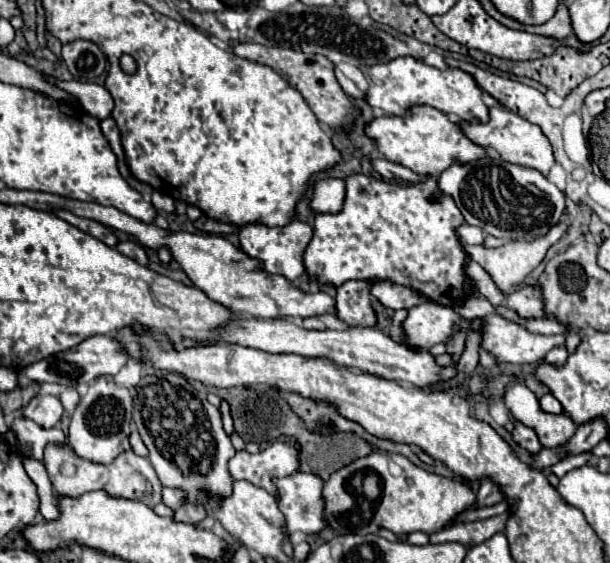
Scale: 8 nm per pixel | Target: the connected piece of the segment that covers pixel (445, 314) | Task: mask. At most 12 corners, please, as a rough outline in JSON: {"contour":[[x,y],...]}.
{"contour":[[432,301],[402,321],[404,343],[428,351],[470,323]]}

